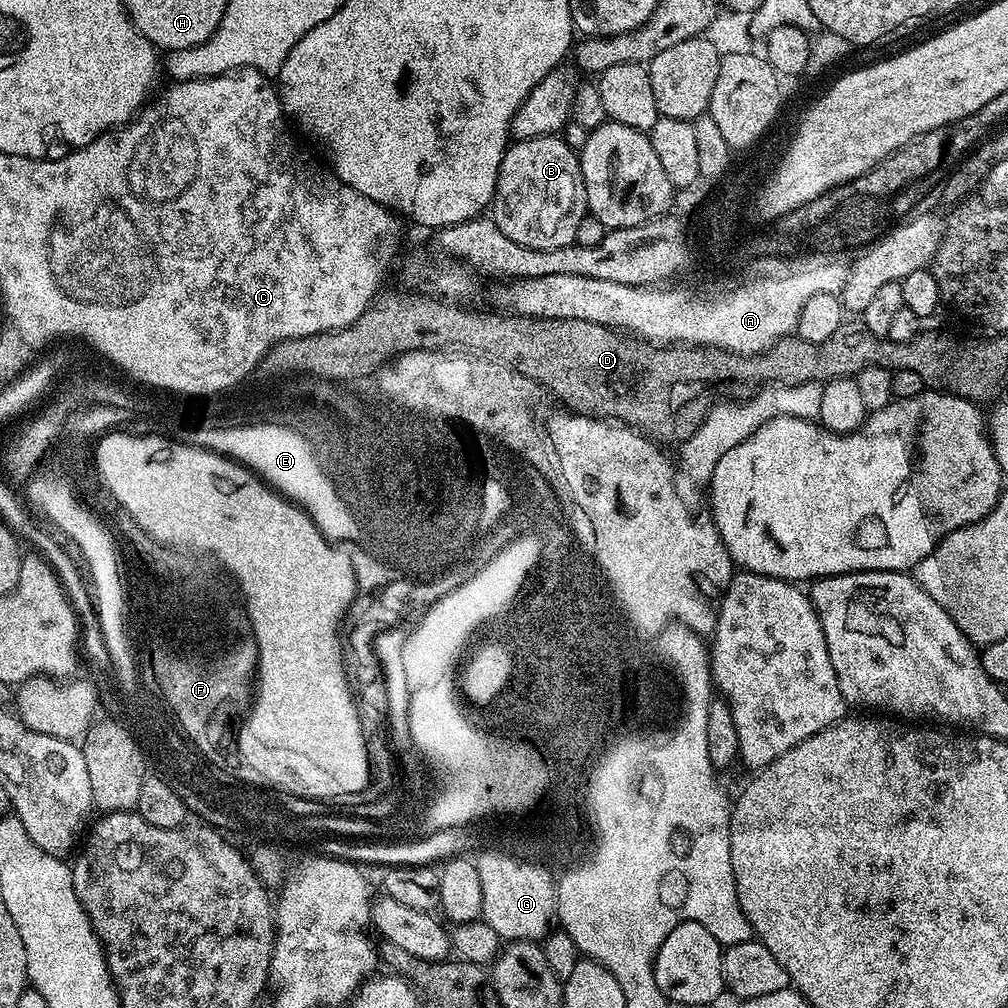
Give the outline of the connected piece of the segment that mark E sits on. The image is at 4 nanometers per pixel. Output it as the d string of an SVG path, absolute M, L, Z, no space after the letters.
M227 425L219 426L215 431L208 428L202 436L196 434L194 446L205 447L209 451L218 452L237 463L247 465L279 494L301 506L315 522L319 532L328 540L333 542L357 541L358 536L354 533L352 518L348 516L342 502L334 496L330 482L324 478L324 474L320 474L318 466L314 464L310 448L296 434L290 434L280 428L234 430Z

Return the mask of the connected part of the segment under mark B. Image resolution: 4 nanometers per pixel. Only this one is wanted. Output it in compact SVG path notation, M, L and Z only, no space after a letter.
M563 135L539 136L509 143L498 170L498 182L490 205L490 218L498 226L498 230L502 230L506 238L510 238L510 242L518 242L534 250L554 250L575 244L587 206L586 190L580 177L580 157L577 149L565 142Z

